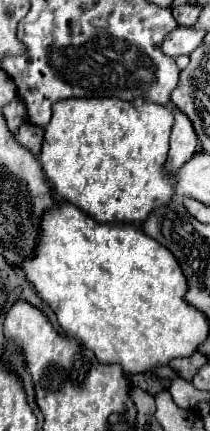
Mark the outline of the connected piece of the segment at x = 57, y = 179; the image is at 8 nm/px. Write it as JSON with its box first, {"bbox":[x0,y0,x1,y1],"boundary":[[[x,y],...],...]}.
{"bbox":[40,99,174,223],"boundary":[[[62,99],[52,107],[52,119],[44,127],[40,165],[52,193],[70,201],[102,223],[142,223],[152,209],[166,205],[174,195],[174,177],[166,175],[164,161],[174,125],[172,107],[150,103],[148,99]]]}

